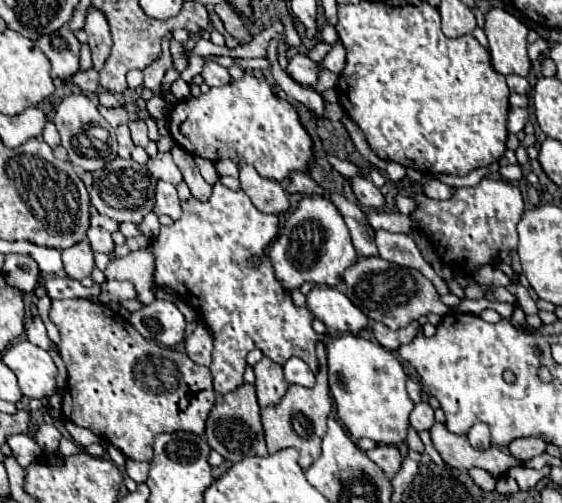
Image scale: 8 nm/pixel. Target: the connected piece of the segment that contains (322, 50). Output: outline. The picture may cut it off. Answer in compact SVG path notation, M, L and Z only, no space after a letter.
M320 41L316 43L312 50L308 51L308 56L311 59L316 59L316 62L320 63L332 47L333 44L329 45L325 44L323 41Z

